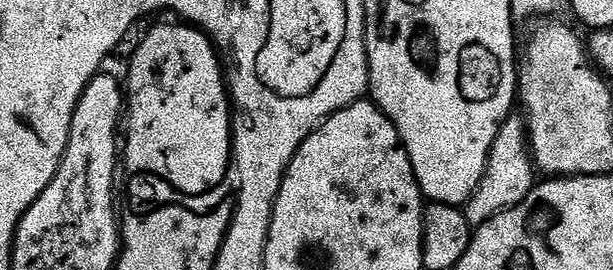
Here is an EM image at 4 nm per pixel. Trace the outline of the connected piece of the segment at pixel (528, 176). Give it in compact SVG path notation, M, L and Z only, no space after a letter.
M512 117L503 124L493 141L491 156L487 162L487 171L478 191L465 205L465 214L472 225L489 221L499 211L517 205L536 186L537 168L529 154L529 140L524 120Z

